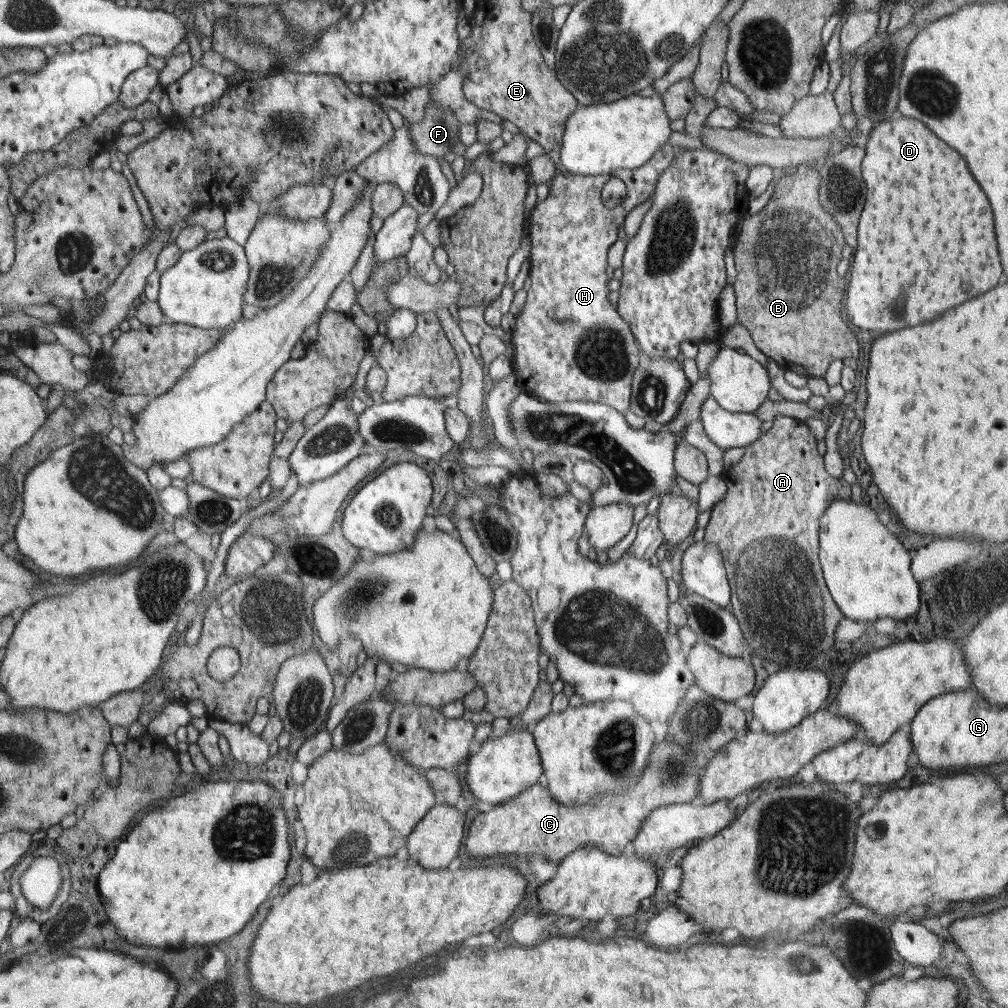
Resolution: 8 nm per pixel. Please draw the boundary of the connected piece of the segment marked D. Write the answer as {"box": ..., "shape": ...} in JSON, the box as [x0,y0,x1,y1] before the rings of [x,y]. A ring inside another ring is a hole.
{"box":[846,115,1004,332],"shape":[[[894,115],[877,123],[869,135],[861,164],[868,196],[858,226],[858,252],[852,262],[846,314],[858,328],[890,332],[932,320],[988,292],[1000,282],[1004,270],[996,248],[992,208],[968,172],[966,160],[912,117]]]}

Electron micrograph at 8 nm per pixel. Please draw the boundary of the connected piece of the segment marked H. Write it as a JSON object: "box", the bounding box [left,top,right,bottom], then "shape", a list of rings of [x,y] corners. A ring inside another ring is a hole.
{"box":[511,143,677,413],"shape":[[[670,143],[663,144],[644,166],[634,170],[615,170],[612,175],[627,186],[624,202],[615,208],[608,209],[601,197],[604,183],[612,176],[584,177],[568,172],[555,176],[550,182],[548,198],[536,203],[527,222],[532,242],[529,275],[532,282],[526,303],[516,315],[516,325],[511,332],[512,366],[523,391],[556,404],[584,400],[605,403],[621,413],[629,410],[632,381],[641,350],[628,322],[608,301],[607,252],[617,242],[618,228],[626,215],[651,198],[659,176],[670,166],[677,150]]]}

